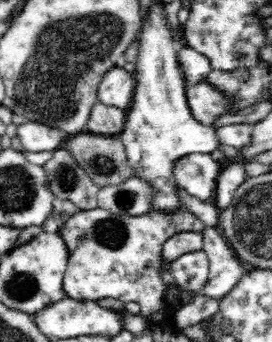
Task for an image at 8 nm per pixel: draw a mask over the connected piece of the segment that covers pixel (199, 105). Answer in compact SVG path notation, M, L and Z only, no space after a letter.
M207 81L188 88L186 101L194 119L202 125L211 125L217 116L224 112L232 112L228 99L216 93Z

